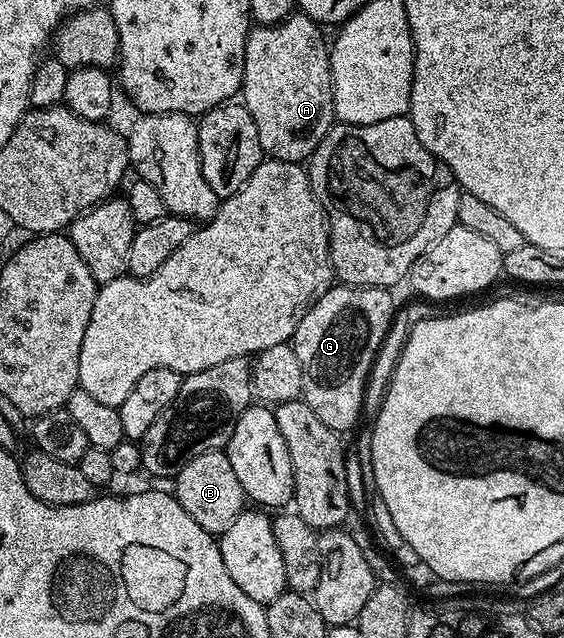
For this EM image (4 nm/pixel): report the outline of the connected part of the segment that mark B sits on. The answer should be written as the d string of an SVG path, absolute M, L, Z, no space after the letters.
M222 450L204 452L188 460L188 464L177 471L173 482L172 493L188 516L192 516L200 528L215 536L221 536L228 528L232 528L234 521L244 513L245 506L242 505L248 502L244 488L240 488L240 480L236 480L236 472L232 472L232 464Z

